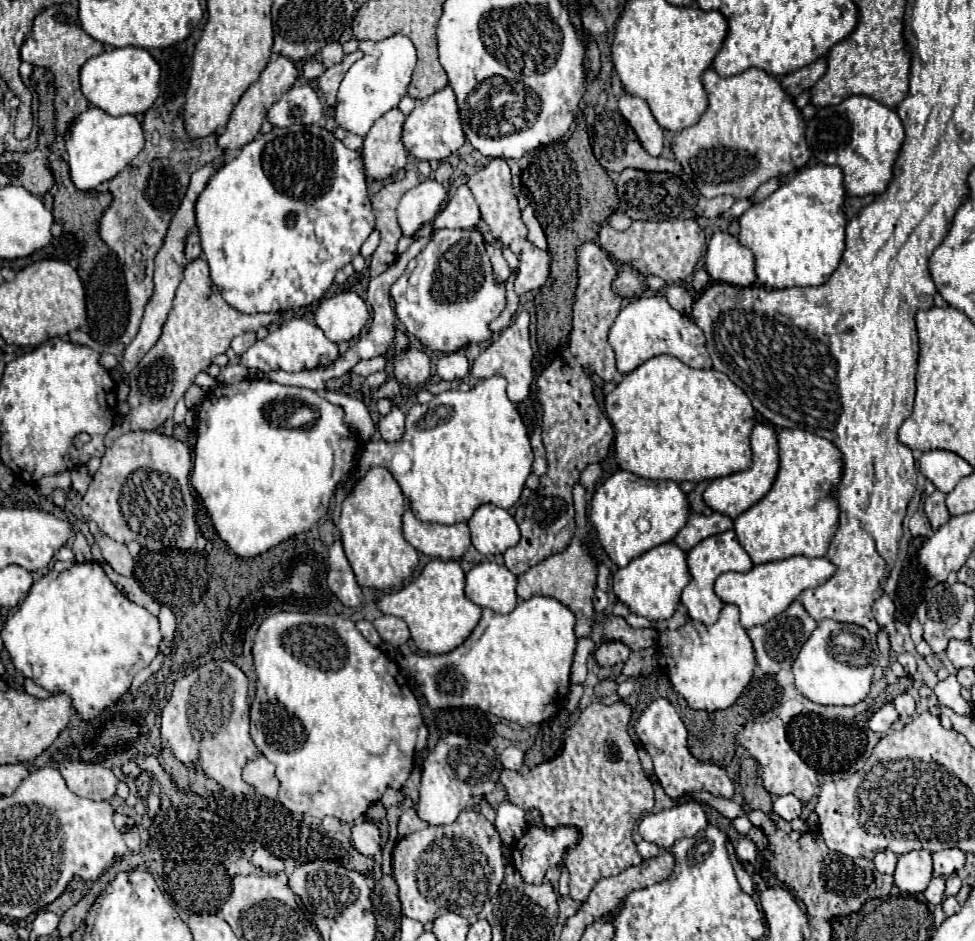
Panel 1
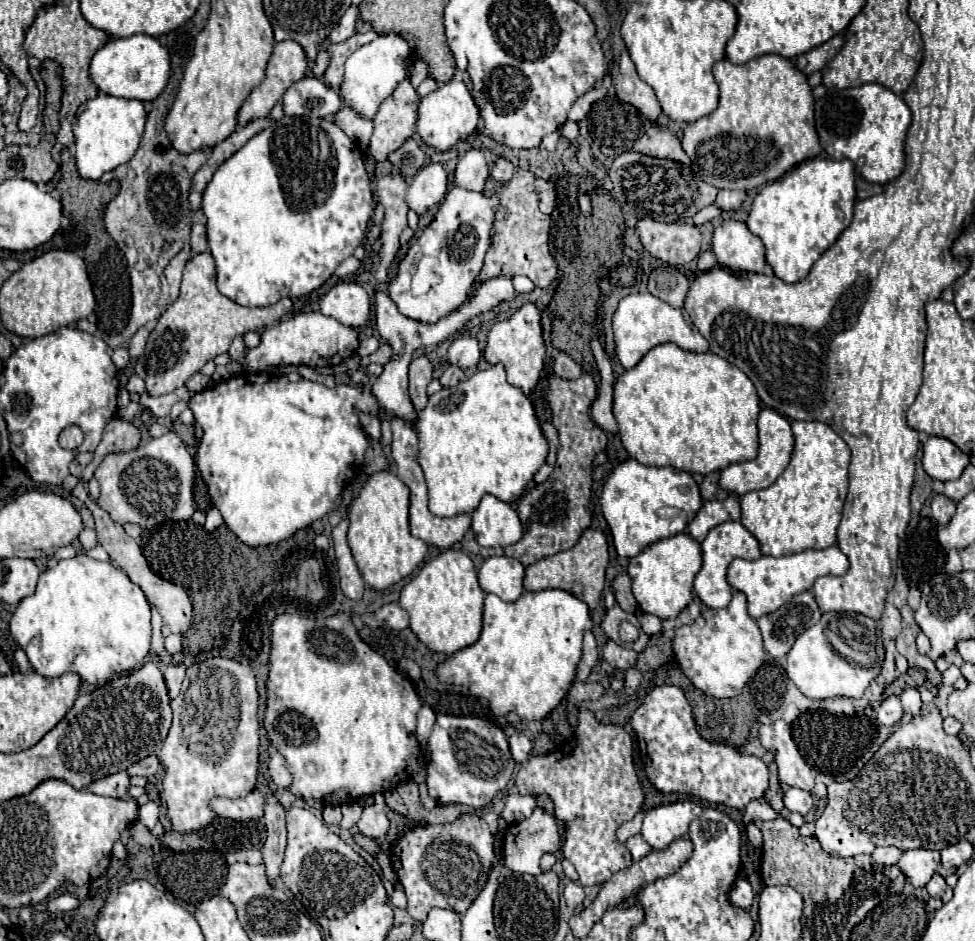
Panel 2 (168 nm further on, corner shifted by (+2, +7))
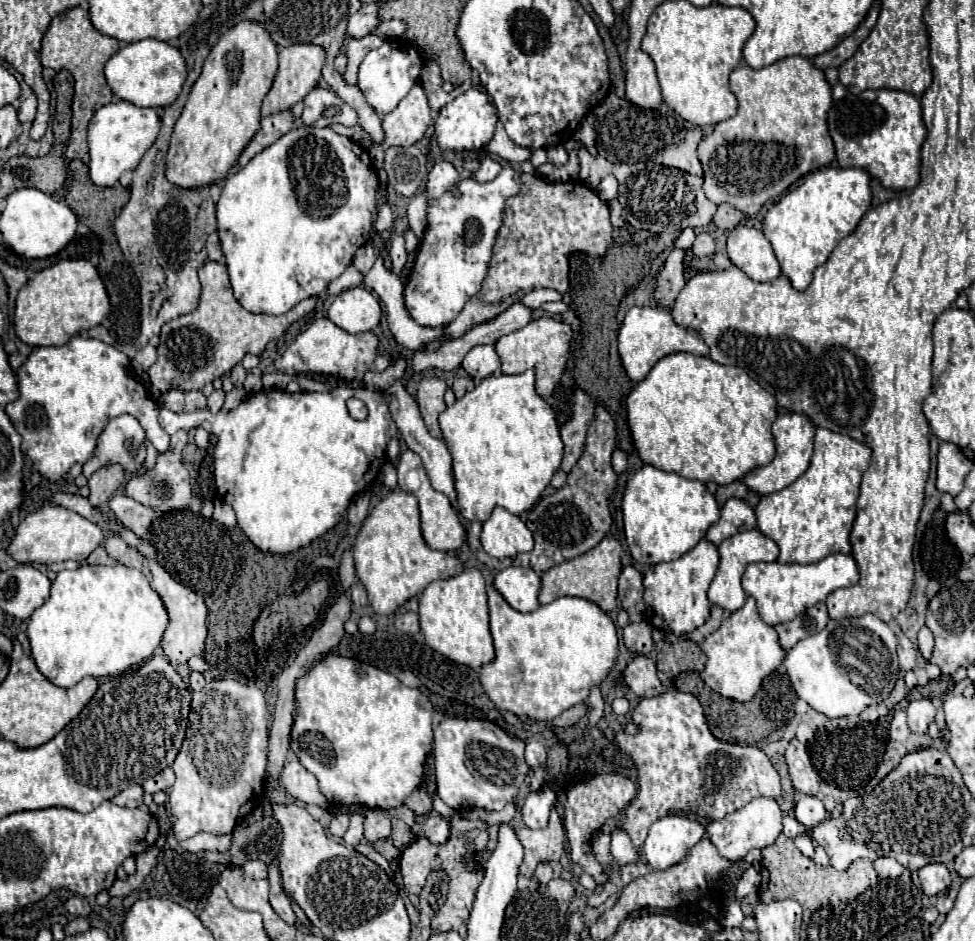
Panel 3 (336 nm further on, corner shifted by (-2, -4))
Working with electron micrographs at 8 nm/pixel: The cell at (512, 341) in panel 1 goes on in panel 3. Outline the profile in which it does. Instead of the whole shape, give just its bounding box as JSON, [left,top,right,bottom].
[495,317,573,399]

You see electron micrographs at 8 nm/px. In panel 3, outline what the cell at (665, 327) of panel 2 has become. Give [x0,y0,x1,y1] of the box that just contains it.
[619,307,709,381]

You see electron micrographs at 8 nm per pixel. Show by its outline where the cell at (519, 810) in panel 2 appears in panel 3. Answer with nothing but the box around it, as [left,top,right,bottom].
[521,787,555,829]

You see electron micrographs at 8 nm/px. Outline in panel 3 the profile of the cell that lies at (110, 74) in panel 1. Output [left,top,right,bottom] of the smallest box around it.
[105,39,187,107]

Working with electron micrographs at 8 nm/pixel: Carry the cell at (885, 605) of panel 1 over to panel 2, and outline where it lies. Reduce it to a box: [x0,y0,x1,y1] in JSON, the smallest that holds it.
[881,604,901,640]

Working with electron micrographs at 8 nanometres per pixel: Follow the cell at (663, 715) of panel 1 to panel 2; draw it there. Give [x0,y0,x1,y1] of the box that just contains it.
[631,686,769,810]

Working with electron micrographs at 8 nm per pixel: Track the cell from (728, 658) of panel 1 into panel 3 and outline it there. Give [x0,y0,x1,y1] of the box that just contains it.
[701,597,785,701]

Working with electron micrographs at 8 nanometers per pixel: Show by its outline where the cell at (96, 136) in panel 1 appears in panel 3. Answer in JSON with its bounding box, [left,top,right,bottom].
[87,101,161,187]

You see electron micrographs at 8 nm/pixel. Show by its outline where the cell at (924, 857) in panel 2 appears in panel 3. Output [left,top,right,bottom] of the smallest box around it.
[919,863,951,897]

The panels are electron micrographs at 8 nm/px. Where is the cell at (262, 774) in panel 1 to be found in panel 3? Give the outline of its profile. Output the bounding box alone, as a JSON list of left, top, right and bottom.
[281,757,327,807]

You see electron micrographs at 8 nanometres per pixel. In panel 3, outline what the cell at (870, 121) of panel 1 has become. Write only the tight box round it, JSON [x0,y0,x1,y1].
[829,89,927,189]

